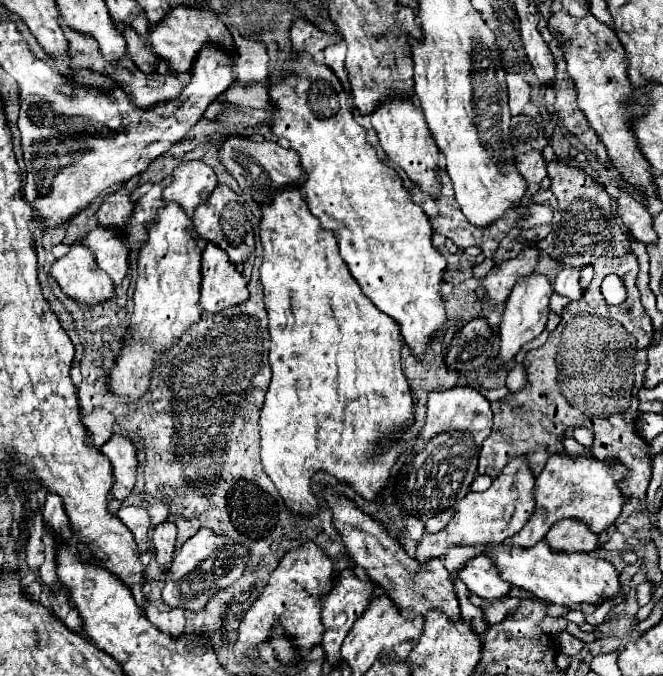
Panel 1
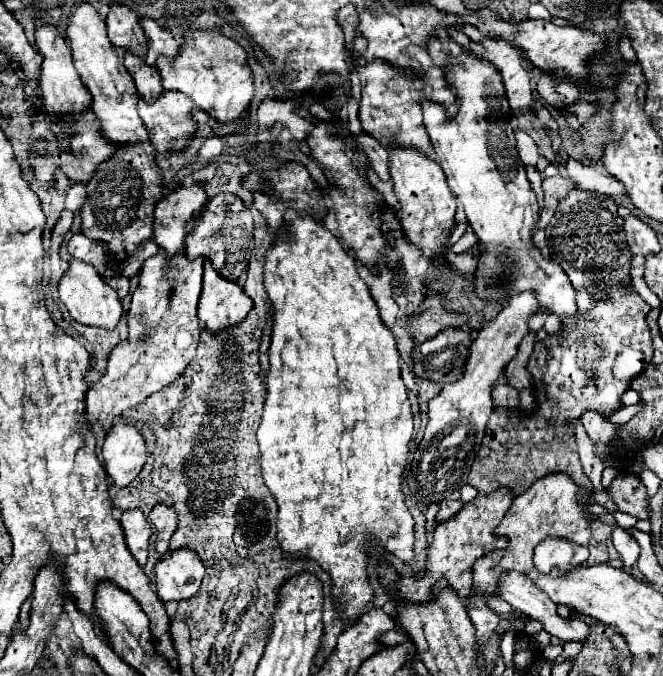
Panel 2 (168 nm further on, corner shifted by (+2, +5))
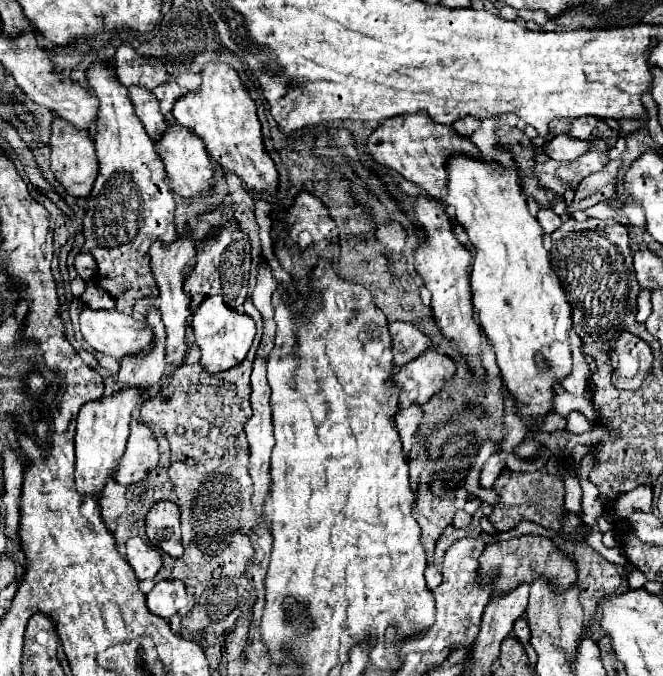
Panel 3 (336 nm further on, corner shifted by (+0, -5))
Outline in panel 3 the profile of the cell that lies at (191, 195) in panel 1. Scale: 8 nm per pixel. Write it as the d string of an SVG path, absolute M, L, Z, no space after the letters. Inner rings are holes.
M190 234L176 236L176 240L170 246L162 246L162 242L154 242L150 248L150 258L152 258L152 274L158 286L158 310L162 314L162 322L166 326L166 362L174 368L180 368L186 360L188 344L186 344L186 328L192 318L192 308L190 308L190 298L184 292L184 282L188 274L194 270L194 258L196 258L196 244Z

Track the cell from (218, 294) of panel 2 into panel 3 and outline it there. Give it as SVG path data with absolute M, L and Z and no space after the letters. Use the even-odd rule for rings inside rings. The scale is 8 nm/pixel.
M210 296L196 308L192 318L192 330L194 330L196 346L202 352L200 366L210 374L224 372L240 364L246 358L256 334L254 322L246 314L240 314L236 310L226 310L226 304L222 302L220 296Z

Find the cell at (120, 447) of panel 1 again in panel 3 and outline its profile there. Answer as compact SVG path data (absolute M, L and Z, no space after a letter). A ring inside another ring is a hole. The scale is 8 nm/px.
M132 420L128 446L114 480L124 486L144 480L146 474L158 466L158 456L160 452L154 432L146 424Z

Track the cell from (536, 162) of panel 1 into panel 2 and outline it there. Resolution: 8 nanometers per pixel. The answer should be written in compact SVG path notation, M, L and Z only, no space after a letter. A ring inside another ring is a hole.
M526 166L526 172L528 172L528 180L530 180L534 192L538 194L538 202L542 204L542 186L540 186L542 184L542 178L540 178L540 172L534 166Z

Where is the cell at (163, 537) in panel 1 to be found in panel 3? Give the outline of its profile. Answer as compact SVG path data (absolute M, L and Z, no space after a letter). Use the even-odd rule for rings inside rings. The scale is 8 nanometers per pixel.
M156 502L146 514L146 536L152 546L168 552L172 558L182 554L180 544L180 508L174 502Z

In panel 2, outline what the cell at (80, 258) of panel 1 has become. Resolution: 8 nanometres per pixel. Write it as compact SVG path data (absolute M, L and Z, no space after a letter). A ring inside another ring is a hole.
M76 258L70 260L70 268L64 272L64 276L58 282L58 296L62 304L68 308L70 316L80 324L114 328L122 316L122 302L116 290L104 282L104 278L94 270L92 264L84 264L82 260Z

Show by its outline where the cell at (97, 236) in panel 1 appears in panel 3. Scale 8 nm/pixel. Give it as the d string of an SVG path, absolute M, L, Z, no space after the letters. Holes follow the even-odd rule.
M78 254L76 262L74 262L74 268L76 268L78 276L86 284L90 284L90 282L94 282L98 278L98 268L96 268L96 262L94 262L94 258L90 254Z

